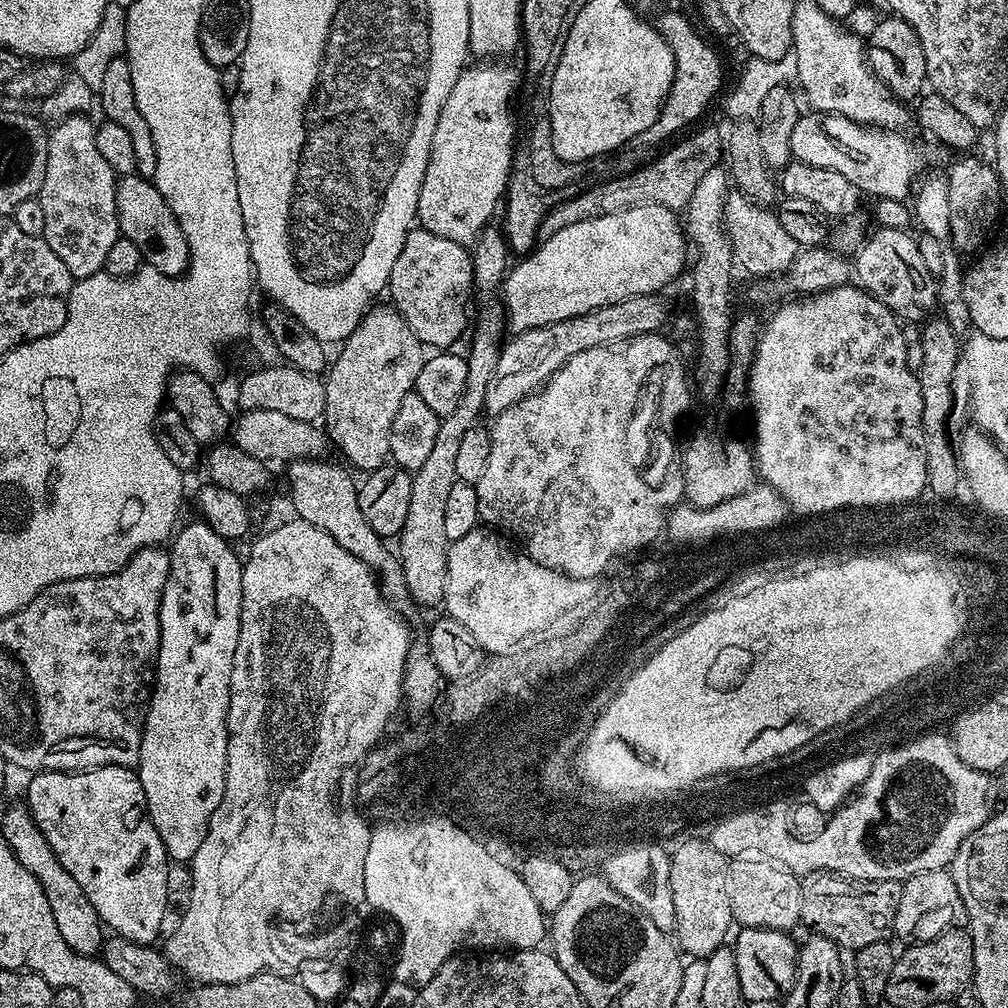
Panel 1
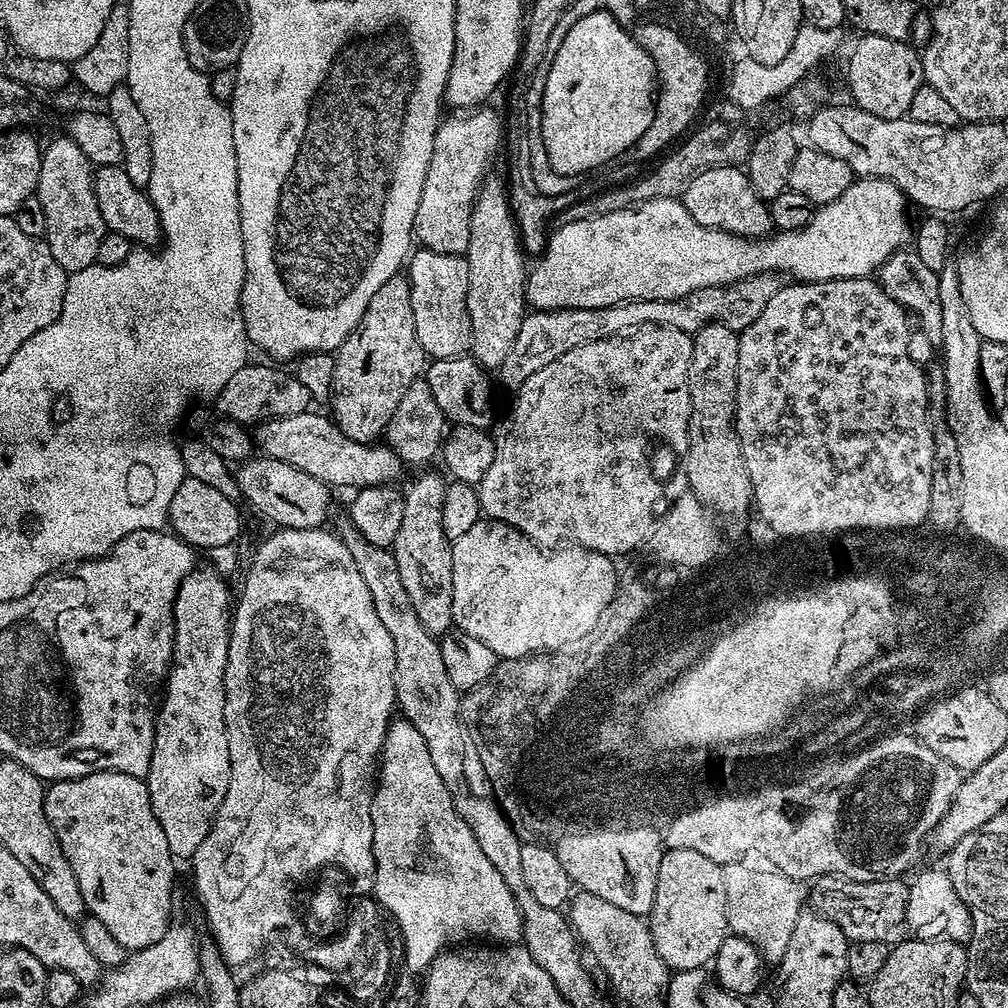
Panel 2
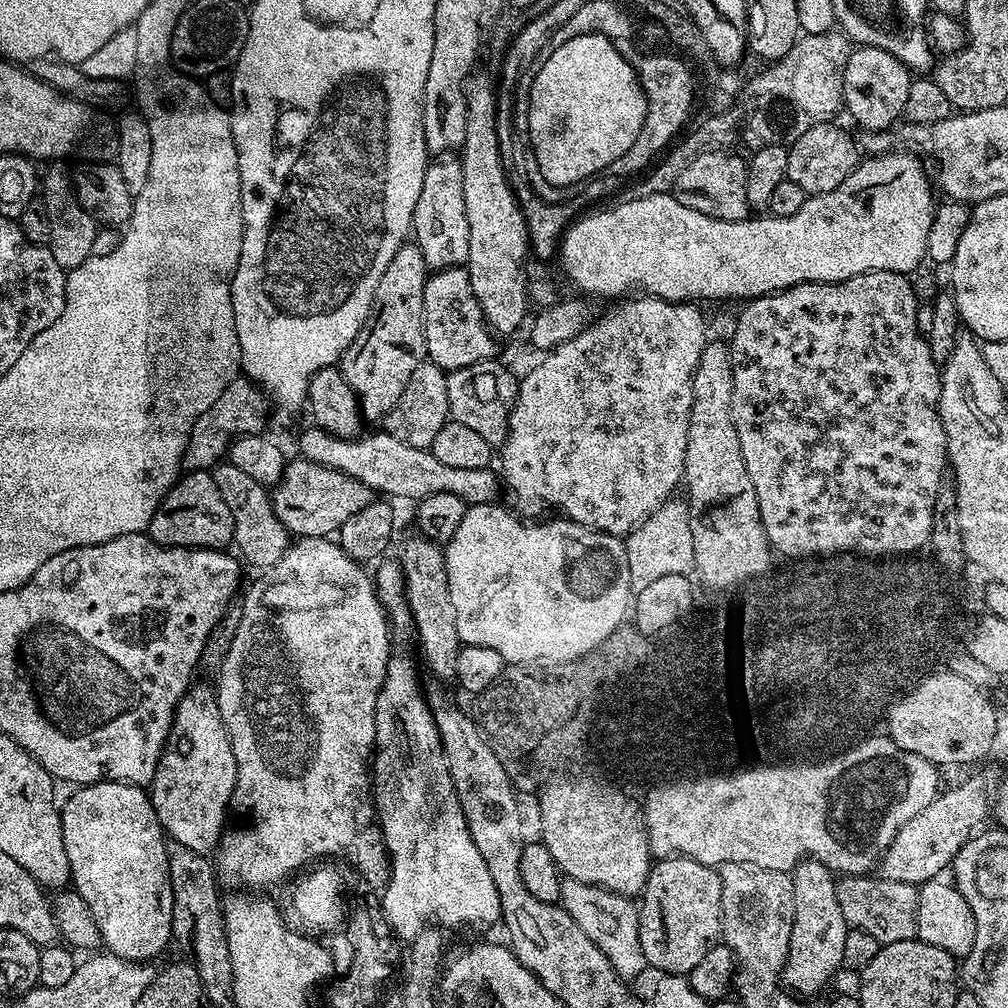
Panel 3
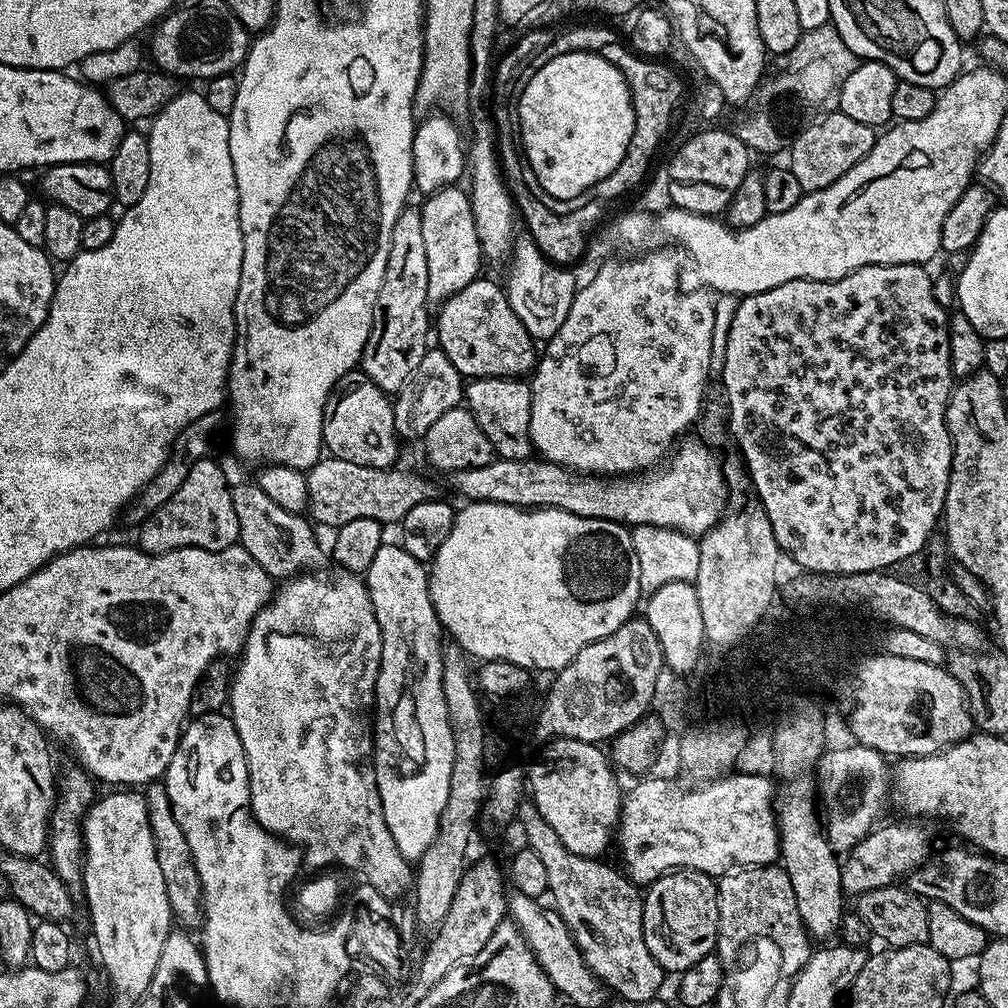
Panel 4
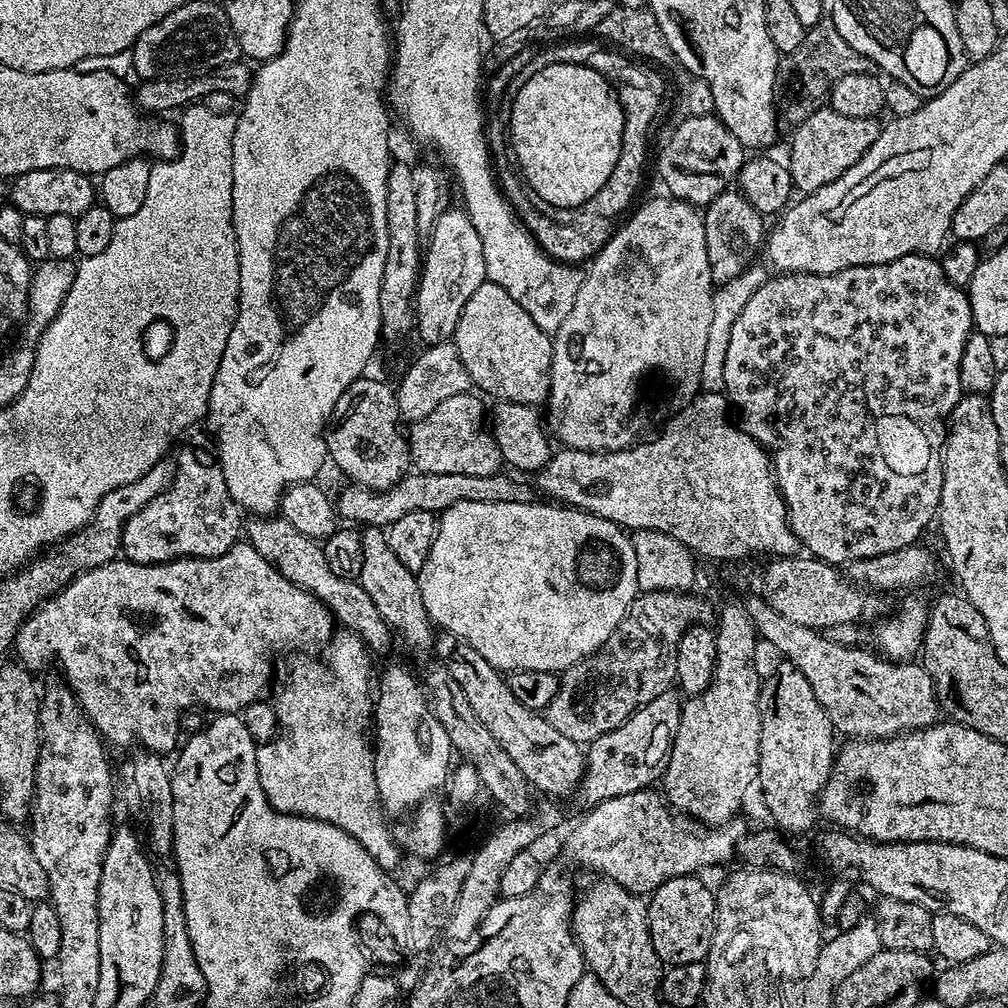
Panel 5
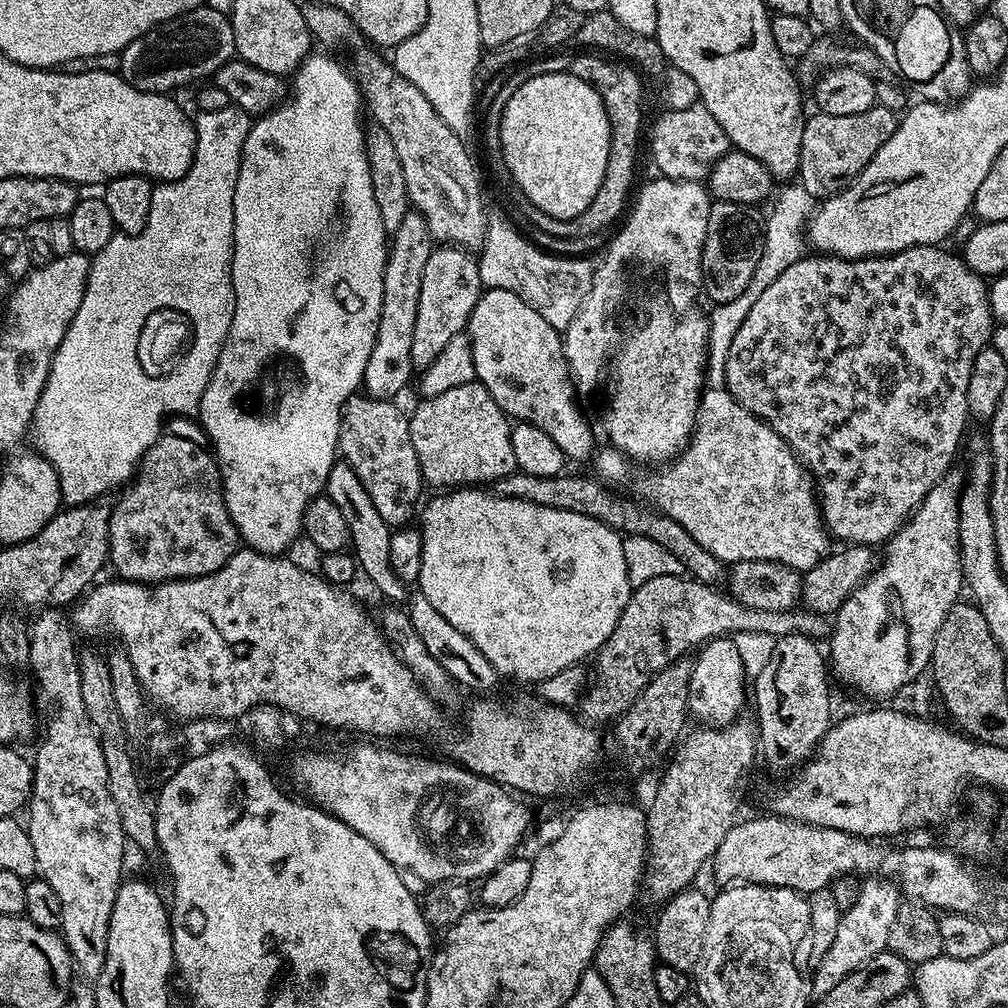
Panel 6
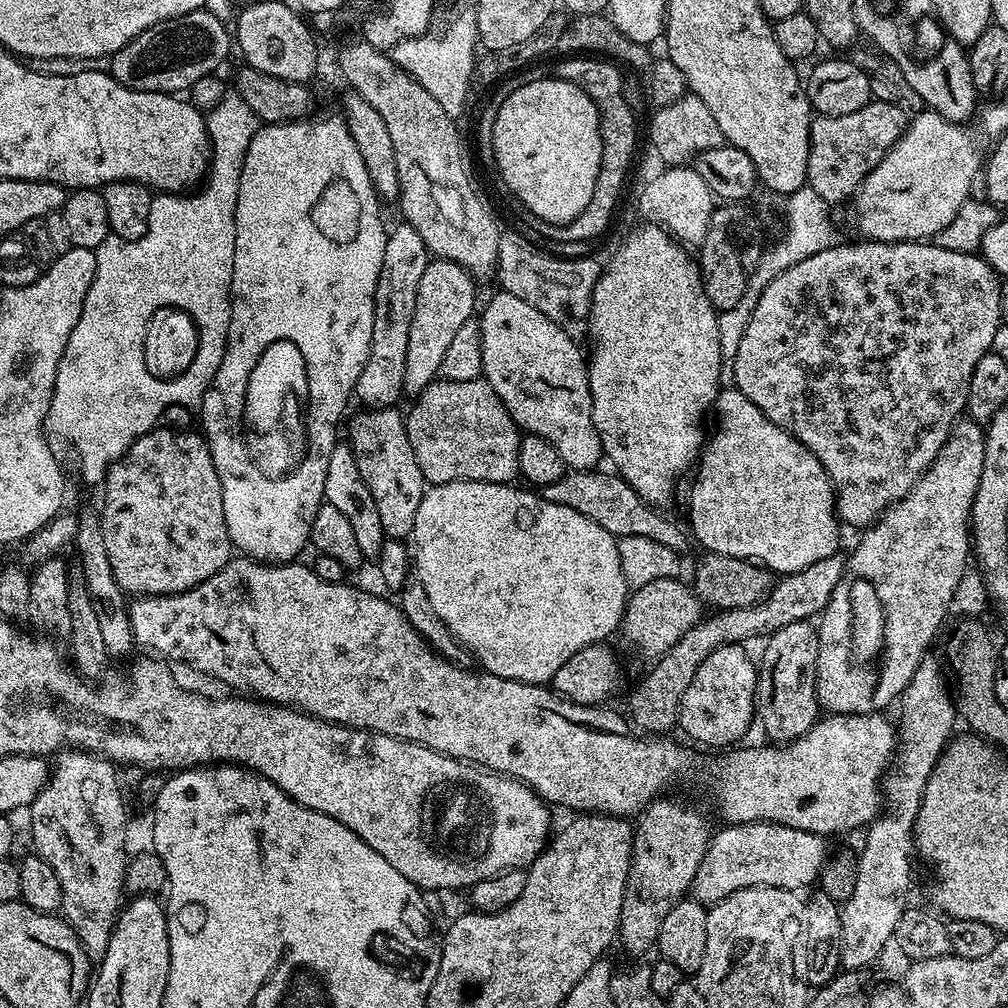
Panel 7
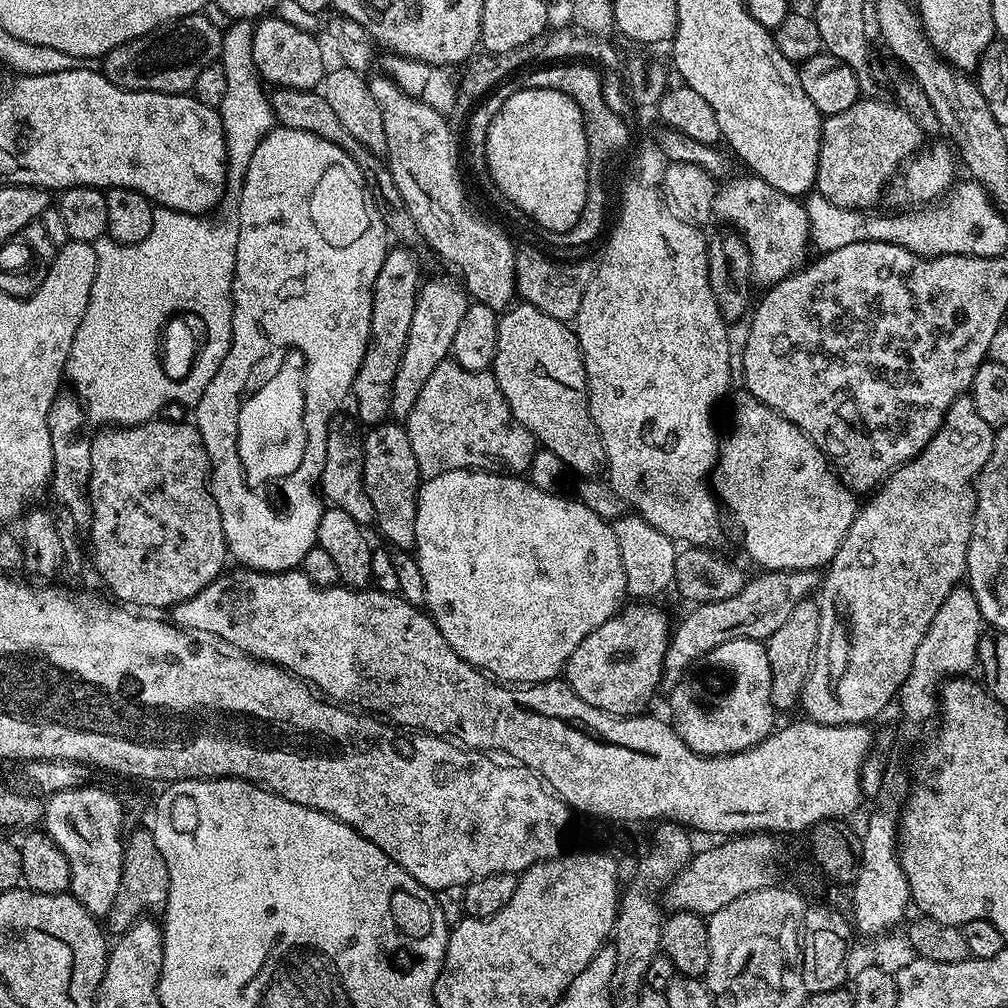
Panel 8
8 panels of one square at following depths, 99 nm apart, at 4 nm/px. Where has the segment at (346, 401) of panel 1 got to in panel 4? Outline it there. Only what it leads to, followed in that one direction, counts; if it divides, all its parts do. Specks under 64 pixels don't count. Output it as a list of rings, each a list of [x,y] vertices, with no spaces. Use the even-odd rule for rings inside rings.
[[[406,206],[402,214],[398,214],[398,222],[394,222],[394,234],[390,234],[390,258],[386,258],[386,274],[382,274],[382,286],[378,290],[374,306],[370,338],[359,362],[364,375],[369,376],[383,392],[399,393],[414,374],[414,370],[418,370],[418,362],[422,362],[422,358],[429,350],[429,282],[430,273],[426,270],[426,245],[422,234],[422,214],[419,207]]]

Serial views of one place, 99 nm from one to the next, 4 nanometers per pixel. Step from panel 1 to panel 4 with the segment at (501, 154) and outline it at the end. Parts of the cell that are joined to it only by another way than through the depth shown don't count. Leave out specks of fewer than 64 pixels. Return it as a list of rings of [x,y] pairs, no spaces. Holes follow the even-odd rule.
[[[460,186],[439,188],[425,200],[428,201],[421,203],[419,210],[426,245],[426,270],[430,273],[428,298],[432,302],[443,302],[481,275],[480,243],[474,226],[472,198],[465,189],[463,192]]]

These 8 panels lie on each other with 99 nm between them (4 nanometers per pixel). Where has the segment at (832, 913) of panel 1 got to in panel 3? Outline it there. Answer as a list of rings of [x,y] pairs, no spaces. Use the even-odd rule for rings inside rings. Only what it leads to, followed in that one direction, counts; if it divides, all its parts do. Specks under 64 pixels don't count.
[[[878,874],[841,875],[836,882],[836,893],[838,906],[842,906],[842,918],[846,918],[849,928],[866,930],[866,934],[874,934],[881,946],[890,942],[916,939],[920,893],[917,885],[910,882],[890,882],[890,878],[882,878]]]

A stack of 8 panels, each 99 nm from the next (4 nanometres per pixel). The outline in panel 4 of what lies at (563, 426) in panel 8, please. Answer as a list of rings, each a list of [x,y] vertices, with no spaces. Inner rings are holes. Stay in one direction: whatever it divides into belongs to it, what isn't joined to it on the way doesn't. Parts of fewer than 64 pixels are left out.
[[[484,279],[470,281],[458,290],[458,294],[448,297],[439,305],[440,313],[434,316],[435,343],[465,378],[523,377],[535,369],[537,345],[526,326],[522,326],[518,314],[514,314],[507,291],[501,285],[499,288],[494,281]]]

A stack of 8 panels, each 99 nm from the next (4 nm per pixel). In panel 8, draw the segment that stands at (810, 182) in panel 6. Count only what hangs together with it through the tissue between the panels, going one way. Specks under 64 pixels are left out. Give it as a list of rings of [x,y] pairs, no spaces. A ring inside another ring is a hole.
[[[861,98],[850,110],[842,110],[842,114],[823,117],[820,125],[820,153],[818,154],[818,174],[815,191],[824,196],[839,208],[871,209],[871,204],[880,200],[884,187],[892,175],[901,171],[905,162],[922,147],[922,133],[918,122],[910,118],[910,114],[901,108],[899,103],[887,104],[884,98]]]

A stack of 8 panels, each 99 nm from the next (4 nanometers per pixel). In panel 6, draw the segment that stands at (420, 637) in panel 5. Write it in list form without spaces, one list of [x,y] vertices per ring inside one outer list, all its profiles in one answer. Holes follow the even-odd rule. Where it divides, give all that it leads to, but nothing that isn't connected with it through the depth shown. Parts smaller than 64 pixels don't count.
[[[343,462],[333,464],[328,475],[326,494],[334,502],[334,506],[342,510],[342,518],[346,518],[350,551],[356,558],[359,571],[363,575],[364,572],[368,575],[369,582],[388,599],[385,601],[403,601],[406,596],[406,586],[396,577],[390,566],[390,538],[393,529],[389,528],[386,522],[382,522],[378,510],[374,510],[374,502],[370,502],[370,494],[366,494],[366,486],[358,482],[358,474],[354,474],[349,464]]]

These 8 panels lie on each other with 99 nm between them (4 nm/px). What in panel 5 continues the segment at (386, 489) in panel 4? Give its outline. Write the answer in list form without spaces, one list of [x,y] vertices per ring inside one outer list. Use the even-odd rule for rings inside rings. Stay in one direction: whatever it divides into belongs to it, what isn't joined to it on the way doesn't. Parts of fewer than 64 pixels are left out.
[[[413,471],[404,476],[394,487],[385,492],[375,492],[360,484],[349,483],[348,488],[335,497],[337,513],[345,521],[356,526],[387,526],[398,522],[414,510],[426,510],[437,514],[446,511],[458,502],[522,502],[531,504],[537,499],[538,492],[531,483],[523,484],[515,475],[479,476],[478,474],[426,474]]]

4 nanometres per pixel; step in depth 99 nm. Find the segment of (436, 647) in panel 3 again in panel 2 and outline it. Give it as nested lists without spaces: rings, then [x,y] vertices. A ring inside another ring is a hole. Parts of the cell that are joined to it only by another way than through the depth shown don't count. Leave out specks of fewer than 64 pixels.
[[[432,470],[421,471],[424,473],[409,488],[403,489],[402,523],[390,551],[398,562],[398,574],[402,578],[402,586],[406,586],[414,614],[418,614],[430,635],[439,638],[453,627],[454,566],[452,541],[446,538],[446,530],[442,530],[442,498],[448,484],[439,471],[428,471]]]

